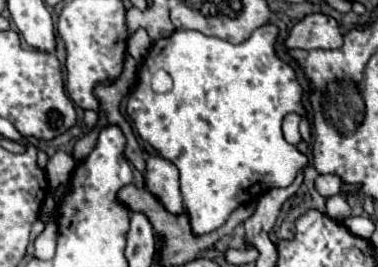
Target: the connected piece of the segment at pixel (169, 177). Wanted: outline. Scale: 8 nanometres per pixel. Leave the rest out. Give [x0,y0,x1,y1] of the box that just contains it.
[145,156,183,214]

